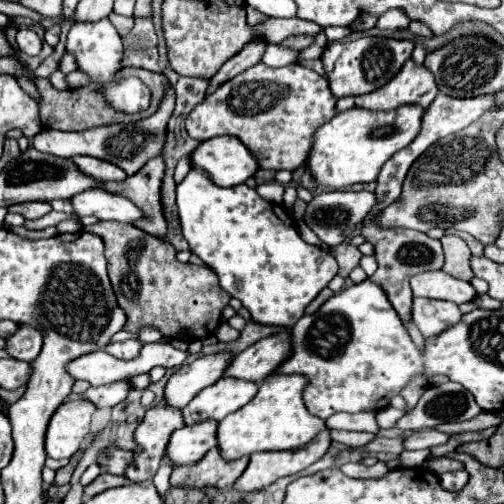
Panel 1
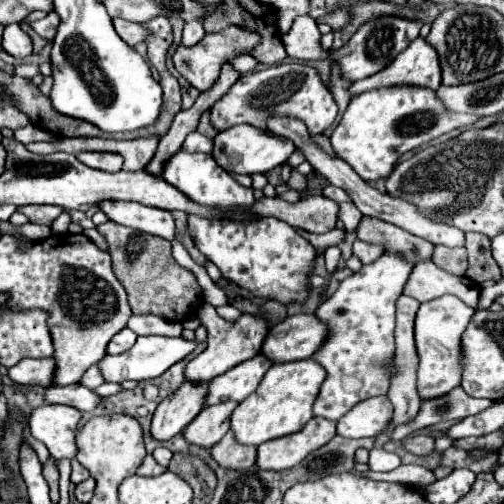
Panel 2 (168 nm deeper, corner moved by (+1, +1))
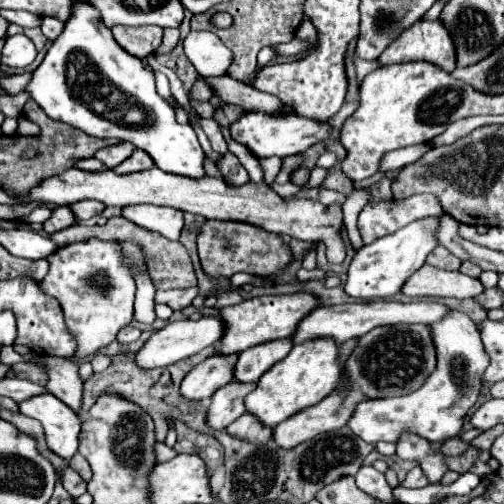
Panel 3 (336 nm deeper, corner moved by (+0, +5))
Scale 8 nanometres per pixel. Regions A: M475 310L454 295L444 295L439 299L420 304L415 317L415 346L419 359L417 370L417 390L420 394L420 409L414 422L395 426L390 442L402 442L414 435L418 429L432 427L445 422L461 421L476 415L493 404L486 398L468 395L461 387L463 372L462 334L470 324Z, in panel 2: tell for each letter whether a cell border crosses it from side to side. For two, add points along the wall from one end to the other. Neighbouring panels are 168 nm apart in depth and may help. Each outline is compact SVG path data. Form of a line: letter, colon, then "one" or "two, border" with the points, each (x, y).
A: two, border (460, 386), (455, 386), (446, 394), (436, 398), (421, 400)

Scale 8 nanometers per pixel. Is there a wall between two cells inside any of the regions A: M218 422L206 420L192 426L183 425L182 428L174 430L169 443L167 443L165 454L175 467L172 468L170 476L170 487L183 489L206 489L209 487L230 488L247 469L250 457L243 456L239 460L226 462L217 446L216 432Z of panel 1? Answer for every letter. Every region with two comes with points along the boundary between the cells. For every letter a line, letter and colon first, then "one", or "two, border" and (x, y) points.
A: two, border (215, 447), (189, 465), (175, 466)

